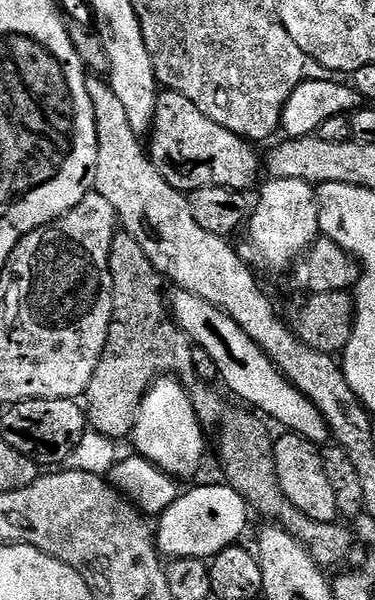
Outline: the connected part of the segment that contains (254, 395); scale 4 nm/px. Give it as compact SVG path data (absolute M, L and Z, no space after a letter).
M173 288L170 291L167 306L173 321L181 327L193 346L203 348L211 355L211 360L215 360L218 379L222 383L225 381L226 388L235 397L242 398L246 407L260 412L266 419L274 418L279 425L285 426L281 428L303 436L308 442L325 444L330 441L329 425L325 423L319 408L315 408L307 396L300 394L297 387L282 376L274 362L261 351L259 344L255 344L255 340L251 340L247 332L243 332L243 328L239 328L239 324L227 316L227 312L215 308L215 304L207 304L207 300L186 290Z

